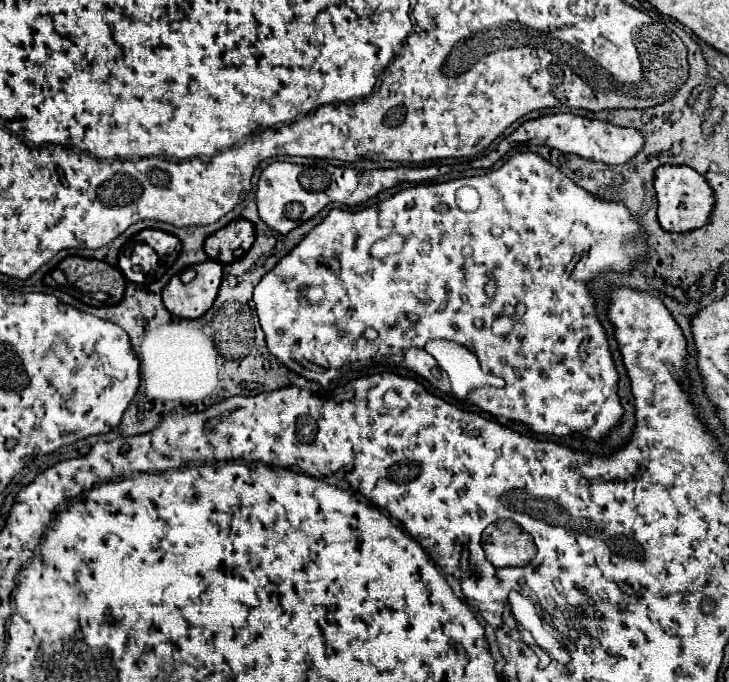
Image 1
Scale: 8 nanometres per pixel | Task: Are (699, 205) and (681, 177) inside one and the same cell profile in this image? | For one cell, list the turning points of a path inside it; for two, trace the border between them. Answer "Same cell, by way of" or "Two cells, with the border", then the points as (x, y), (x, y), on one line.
Same cell, by way of (697, 191)

